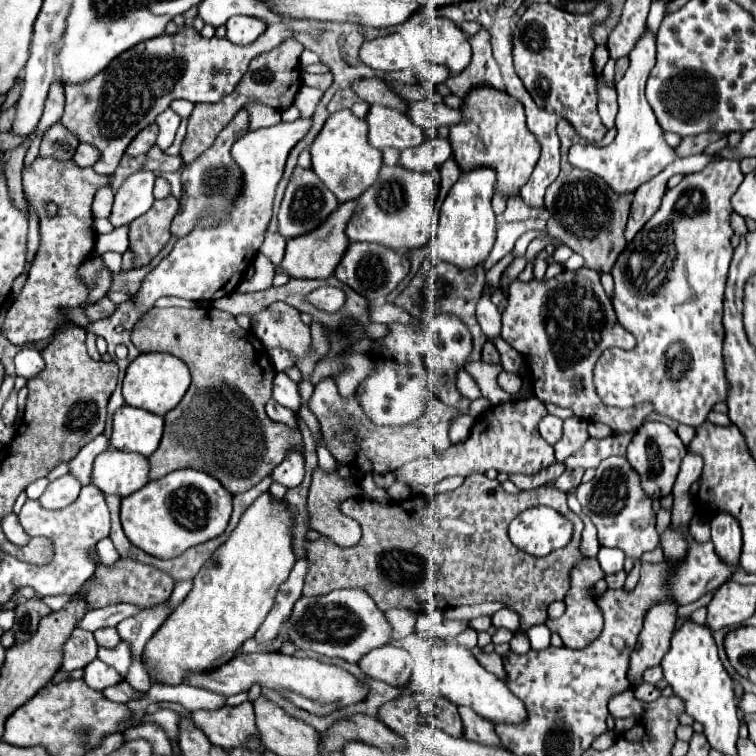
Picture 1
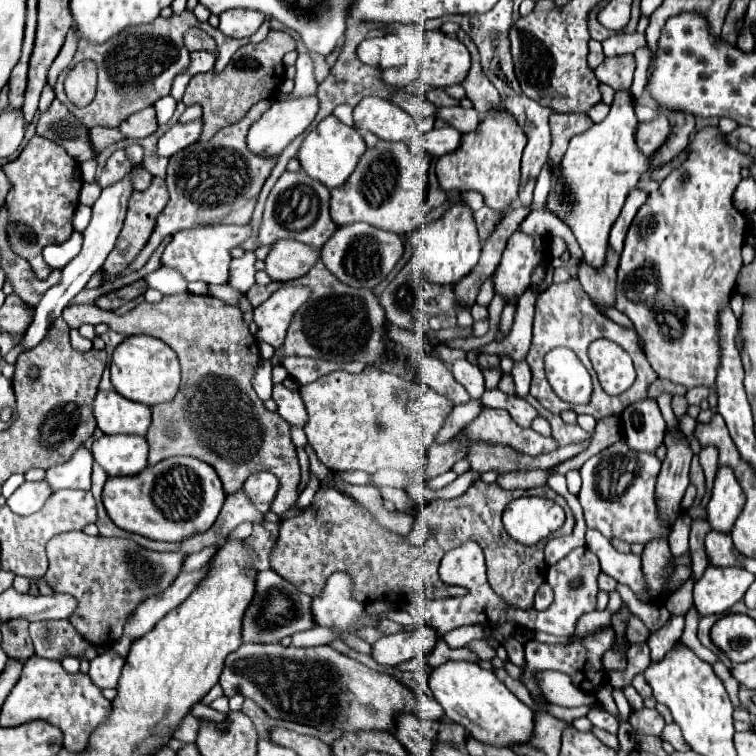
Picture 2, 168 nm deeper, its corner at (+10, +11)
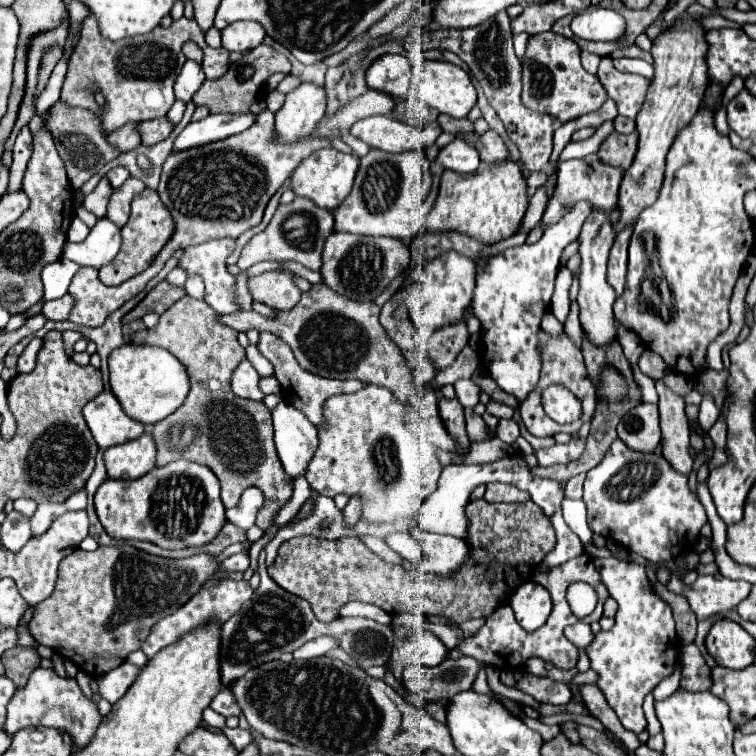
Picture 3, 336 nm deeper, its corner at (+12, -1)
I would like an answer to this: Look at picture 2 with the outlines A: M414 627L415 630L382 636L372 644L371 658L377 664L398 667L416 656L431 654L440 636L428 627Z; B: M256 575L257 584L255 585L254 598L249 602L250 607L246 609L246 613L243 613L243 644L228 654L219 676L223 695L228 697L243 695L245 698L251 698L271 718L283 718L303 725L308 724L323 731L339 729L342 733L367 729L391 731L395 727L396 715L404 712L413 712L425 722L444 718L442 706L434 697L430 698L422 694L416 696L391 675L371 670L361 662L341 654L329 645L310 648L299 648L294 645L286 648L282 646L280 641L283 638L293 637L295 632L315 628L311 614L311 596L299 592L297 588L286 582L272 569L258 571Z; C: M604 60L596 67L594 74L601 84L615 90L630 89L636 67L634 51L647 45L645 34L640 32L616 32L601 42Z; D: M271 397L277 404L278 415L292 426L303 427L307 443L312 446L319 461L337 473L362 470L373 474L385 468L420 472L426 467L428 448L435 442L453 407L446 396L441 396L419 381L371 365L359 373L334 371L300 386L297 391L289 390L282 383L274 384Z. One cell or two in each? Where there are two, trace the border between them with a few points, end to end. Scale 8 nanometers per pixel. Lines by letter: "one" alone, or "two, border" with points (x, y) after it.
A: one
B: two, border (243, 643), (261, 643), (279, 643)
C: two, border (632, 55), (625, 53), (605, 57)
D: two, border (297, 390), (307, 416), (303, 427)

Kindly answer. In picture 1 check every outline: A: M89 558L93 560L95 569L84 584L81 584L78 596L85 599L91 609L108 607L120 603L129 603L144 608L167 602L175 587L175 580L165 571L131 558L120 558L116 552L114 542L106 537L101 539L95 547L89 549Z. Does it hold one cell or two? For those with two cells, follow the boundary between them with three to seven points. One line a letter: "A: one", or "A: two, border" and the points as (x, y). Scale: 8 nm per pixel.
A: two, border (95, 547), (99, 558), (107, 565), (119, 558)

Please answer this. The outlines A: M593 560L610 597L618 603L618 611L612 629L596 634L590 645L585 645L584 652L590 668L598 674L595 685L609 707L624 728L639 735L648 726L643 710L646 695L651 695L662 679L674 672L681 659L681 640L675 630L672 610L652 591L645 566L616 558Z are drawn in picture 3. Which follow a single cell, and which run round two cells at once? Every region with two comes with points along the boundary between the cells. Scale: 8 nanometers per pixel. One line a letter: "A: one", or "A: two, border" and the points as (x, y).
A: one

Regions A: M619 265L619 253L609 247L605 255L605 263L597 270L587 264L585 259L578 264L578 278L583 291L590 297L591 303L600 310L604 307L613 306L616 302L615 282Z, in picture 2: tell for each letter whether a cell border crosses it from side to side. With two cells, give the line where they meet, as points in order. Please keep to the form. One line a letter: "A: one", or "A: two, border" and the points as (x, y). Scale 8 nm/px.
A: one

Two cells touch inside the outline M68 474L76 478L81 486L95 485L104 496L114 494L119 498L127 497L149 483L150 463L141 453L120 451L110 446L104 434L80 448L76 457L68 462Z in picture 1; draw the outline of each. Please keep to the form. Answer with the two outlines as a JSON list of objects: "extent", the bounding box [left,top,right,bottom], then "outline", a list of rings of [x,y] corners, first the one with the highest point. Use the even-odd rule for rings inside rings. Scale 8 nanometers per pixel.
[{"extent":[68,434,109,486],"outline":[[[104,434],[98,435],[92,442],[80,448],[78,455],[68,462],[68,474],[76,478],[81,486],[91,485],[94,460],[97,455],[107,451],[109,446],[107,437]]]},{"extent":[91,446,151,498],"outline":[[[109,446],[107,451],[97,455],[94,460],[91,484],[95,485],[97,490],[102,491],[104,496],[114,494],[123,498],[147,485],[151,480],[149,473],[150,463],[147,457],[144,457],[141,453],[120,451],[120,449]]]}]

